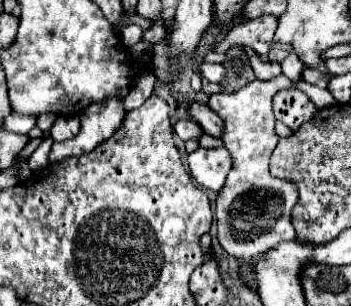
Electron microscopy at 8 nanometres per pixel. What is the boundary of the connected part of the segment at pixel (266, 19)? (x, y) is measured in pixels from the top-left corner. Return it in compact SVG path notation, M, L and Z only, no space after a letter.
M261 16L255 20L247 20L241 26L233 26L229 36L221 44L215 44L213 50L223 54L227 48L239 44L239 46L251 46L259 54L267 54L271 50L275 28L277 28L275 16Z

